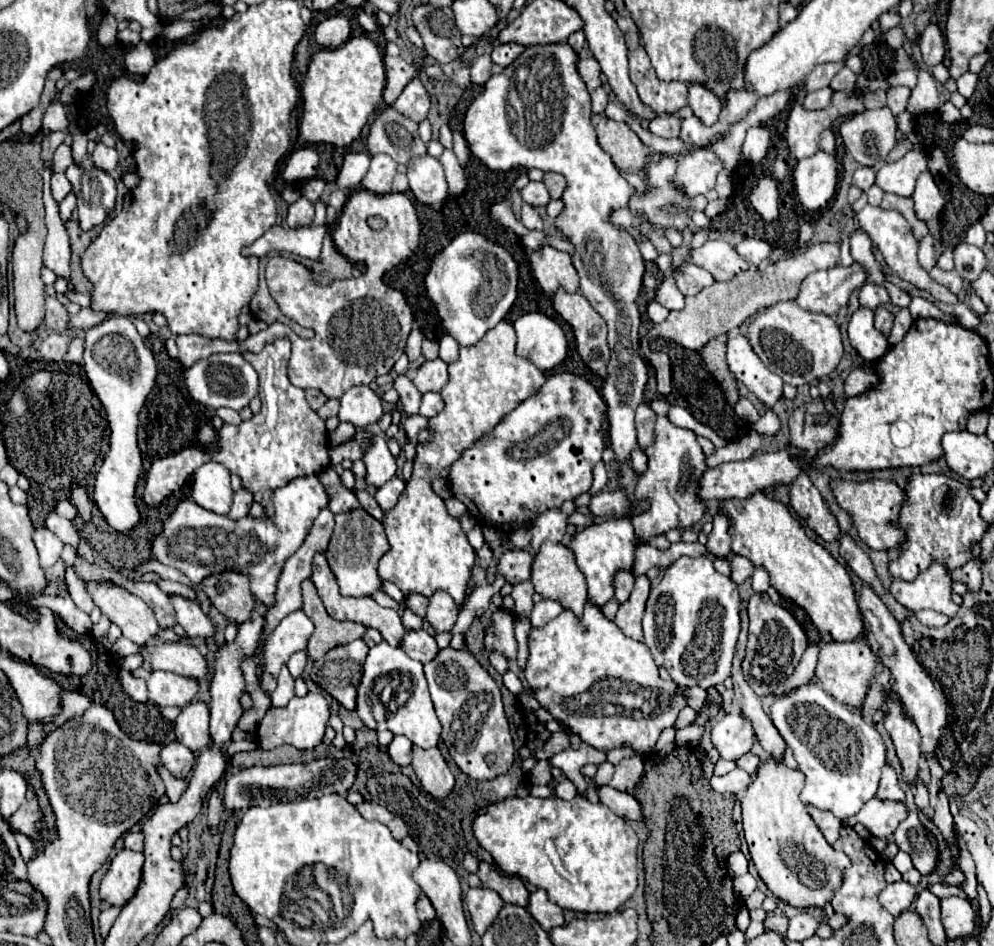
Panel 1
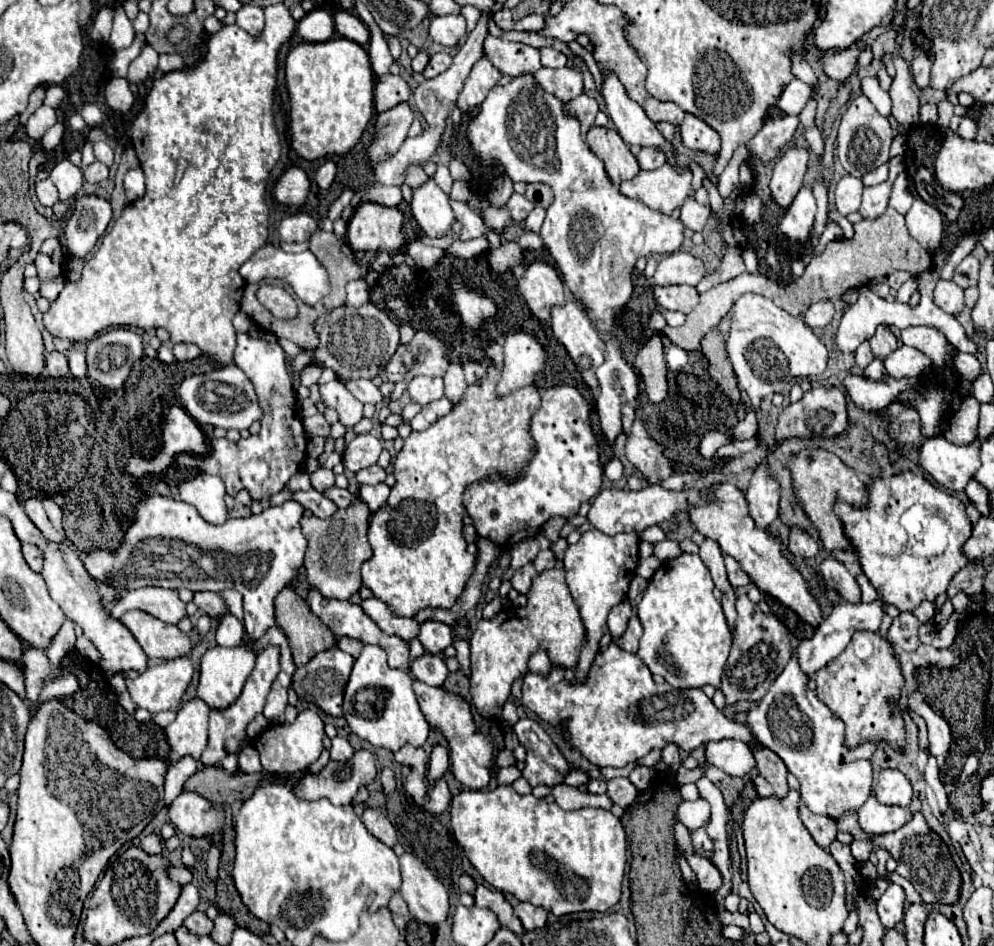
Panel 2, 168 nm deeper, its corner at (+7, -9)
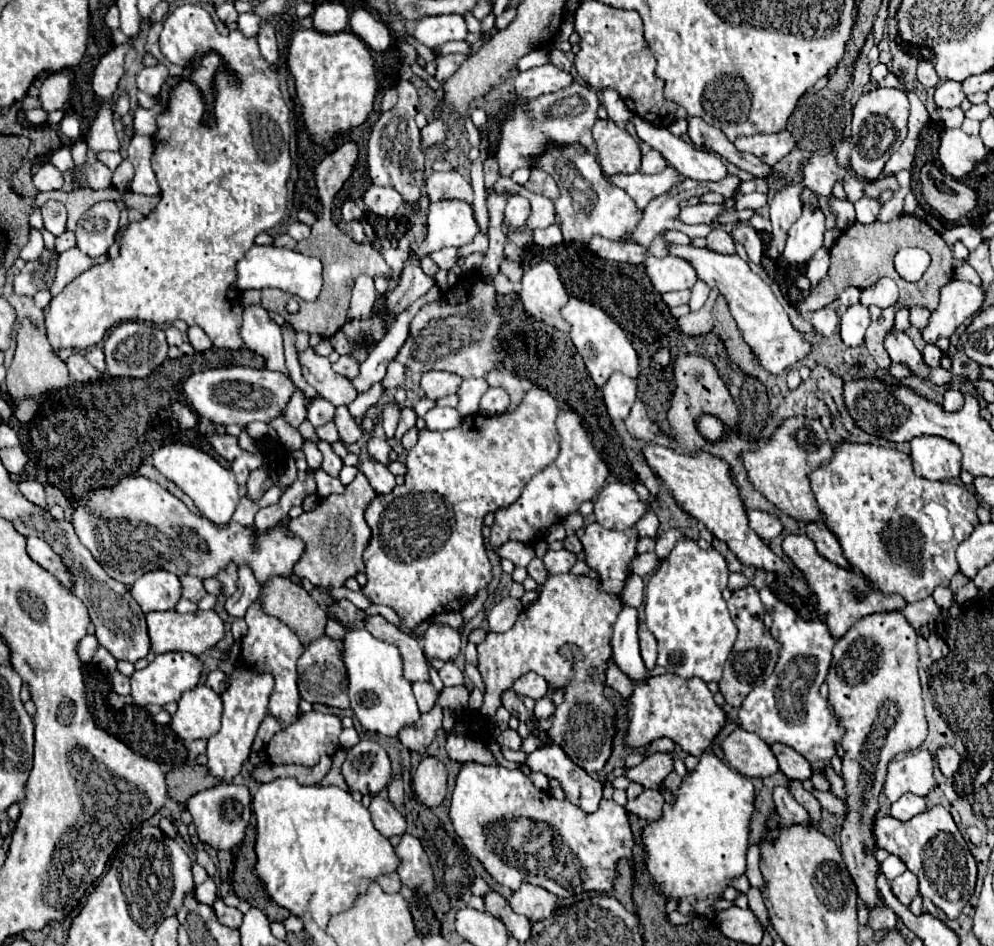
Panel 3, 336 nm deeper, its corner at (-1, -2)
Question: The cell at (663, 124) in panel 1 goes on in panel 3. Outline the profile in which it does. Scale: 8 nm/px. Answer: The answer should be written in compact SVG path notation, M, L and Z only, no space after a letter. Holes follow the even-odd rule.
M651 149L647 155L643 155L641 159L641 173L661 173L661 169L667 167L667 161L663 159L663 155L655 149Z

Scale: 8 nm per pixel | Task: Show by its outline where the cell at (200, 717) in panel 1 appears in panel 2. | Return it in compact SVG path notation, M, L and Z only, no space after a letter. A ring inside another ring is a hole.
M193 698L185 702L177 710L177 718L165 728L167 742L171 750L179 756L193 756L199 760L201 752L207 746L207 720L209 720L209 706Z

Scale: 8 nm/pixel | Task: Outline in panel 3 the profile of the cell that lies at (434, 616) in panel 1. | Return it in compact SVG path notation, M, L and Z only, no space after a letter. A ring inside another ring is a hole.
M429 625L421 643L423 643L423 649L425 649L425 657L429 661L431 659L453 661L461 651L459 633L451 627L447 627L447 625Z

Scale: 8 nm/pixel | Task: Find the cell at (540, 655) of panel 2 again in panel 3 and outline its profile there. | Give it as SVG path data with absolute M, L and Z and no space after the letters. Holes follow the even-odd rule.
M549 689L549 693L543 697L543 699L539 699L537 703L535 703L535 717L537 717L537 721L541 721L541 719L549 719L551 715L553 715L553 711L555 711L555 705L551 703L551 689Z

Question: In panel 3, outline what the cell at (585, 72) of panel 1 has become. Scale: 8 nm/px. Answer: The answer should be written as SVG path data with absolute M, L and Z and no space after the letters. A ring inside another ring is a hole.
M549 63L543 67L533 67L533 69L517 73L515 93L521 99L533 99L533 97L539 97L545 93L559 91L571 83L573 83L571 73L565 73Z

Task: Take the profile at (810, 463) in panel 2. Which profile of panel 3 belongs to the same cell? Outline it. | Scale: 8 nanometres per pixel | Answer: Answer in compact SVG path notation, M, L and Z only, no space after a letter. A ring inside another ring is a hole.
M795 415L785 419L771 439L759 445L755 451L743 453L741 463L747 471L749 483L765 495L767 501L777 505L785 515L793 517L799 523L807 521L823 521L823 515L815 503L809 485L809 473L817 469L821 463L827 463L833 455L833 445L827 439L823 425L817 419L809 419L803 415Z

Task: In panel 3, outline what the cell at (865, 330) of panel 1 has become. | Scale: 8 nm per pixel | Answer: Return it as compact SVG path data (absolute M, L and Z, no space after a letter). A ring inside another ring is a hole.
M851 305L843 317L841 317L841 341L847 345L847 347L857 347L863 343L863 335L865 335L865 329L869 327L869 309L863 307L863 305Z

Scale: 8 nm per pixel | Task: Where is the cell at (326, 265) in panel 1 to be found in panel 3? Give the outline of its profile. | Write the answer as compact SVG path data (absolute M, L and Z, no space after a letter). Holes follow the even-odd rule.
M321 217L315 221L311 235L305 241L299 241L299 251L303 255L317 257L323 263L323 289L315 301L303 301L299 297L289 295L279 289L263 289L263 291L245 291L241 295L243 305L253 305L261 303L265 309L279 313L295 331L307 331L307 333L317 333L323 335L325 339L333 337L343 325L345 325L345 315L349 309L349 299L351 299L351 289L355 279L359 275L369 275L369 277L391 277L391 269L385 263L383 255L371 245L371 243L355 243L351 241L339 227L331 221L331 217ZM295 298L299 301L301 309L293 315L287 313L285 303L287 299Z

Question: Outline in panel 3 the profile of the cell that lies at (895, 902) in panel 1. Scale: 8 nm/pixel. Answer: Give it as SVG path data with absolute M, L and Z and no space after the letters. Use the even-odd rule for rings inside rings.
M905 871L891 881L891 889L903 905L909 905L917 895L917 877L911 871Z

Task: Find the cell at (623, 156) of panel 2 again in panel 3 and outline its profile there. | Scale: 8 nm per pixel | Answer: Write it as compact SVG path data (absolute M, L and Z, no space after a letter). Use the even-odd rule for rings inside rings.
M599 119L593 127L593 139L597 143L597 161L605 177L617 173L637 173L641 167L639 143L611 119Z

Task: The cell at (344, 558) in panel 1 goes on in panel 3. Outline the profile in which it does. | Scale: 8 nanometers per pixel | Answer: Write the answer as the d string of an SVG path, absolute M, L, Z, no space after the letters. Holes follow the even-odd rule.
M359 473L355 481L345 487L345 493L329 495L321 499L313 511L305 511L297 519L291 519L289 533L293 533L295 537L301 537L305 545L301 561L293 565L293 573L301 579L311 581L313 585L343 587L345 579L355 577L359 571L363 571L365 565L363 565L361 553L371 539L371 529L365 523L363 513L375 497L377 493L369 485L367 477Z

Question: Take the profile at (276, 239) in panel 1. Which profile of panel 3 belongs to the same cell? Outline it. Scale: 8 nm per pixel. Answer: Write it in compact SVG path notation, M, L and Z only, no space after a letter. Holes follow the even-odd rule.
M253 245L245 257L237 263L235 267L237 279L233 281L233 289L237 291L249 291L249 289L281 289L291 295L299 295L305 301L315 301L319 291L321 291L321 261L317 257L307 257L303 253L283 249L283 247L273 247L273 245Z

